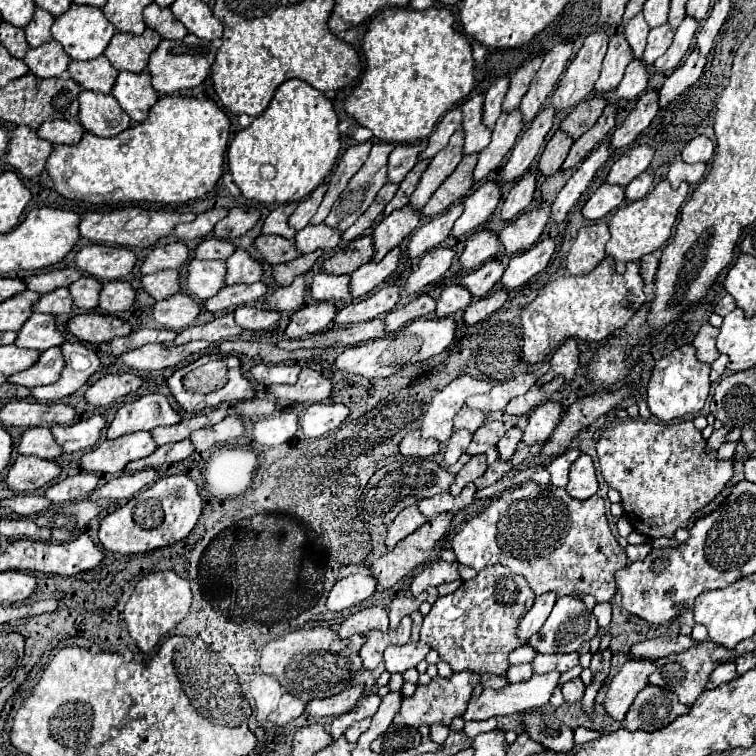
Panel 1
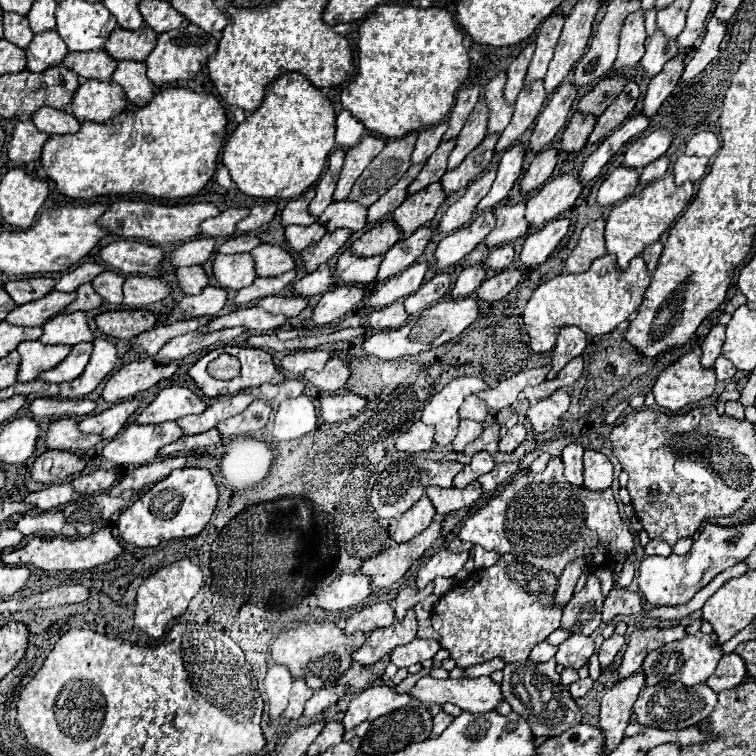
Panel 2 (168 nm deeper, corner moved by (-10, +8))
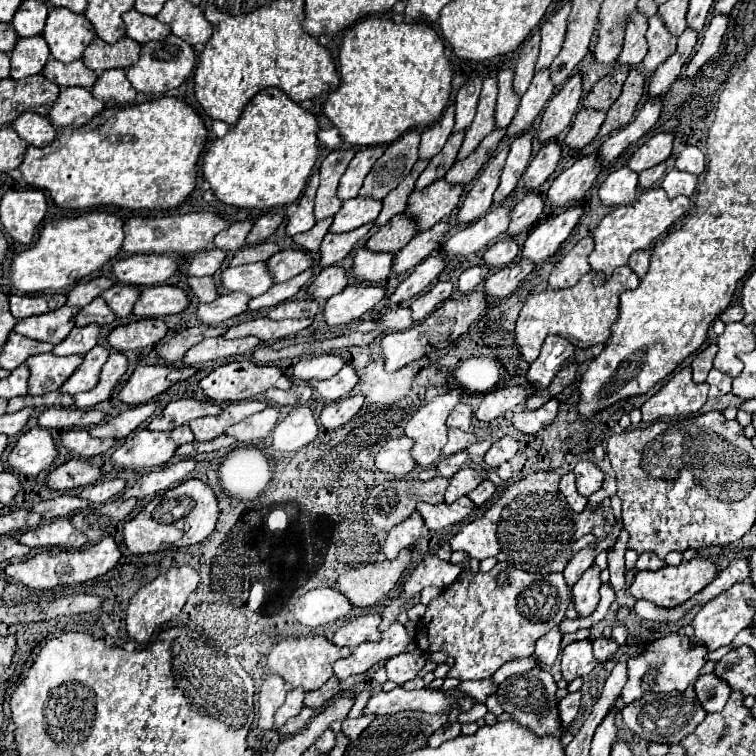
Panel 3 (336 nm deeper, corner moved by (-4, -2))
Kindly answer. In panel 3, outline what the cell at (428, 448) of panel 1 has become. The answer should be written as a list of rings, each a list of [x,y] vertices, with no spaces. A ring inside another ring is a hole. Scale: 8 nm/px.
[[[398,436],[388,440],[374,458],[374,468],[384,474],[384,478],[404,478],[402,474],[408,474],[416,463],[411,457],[410,438]]]

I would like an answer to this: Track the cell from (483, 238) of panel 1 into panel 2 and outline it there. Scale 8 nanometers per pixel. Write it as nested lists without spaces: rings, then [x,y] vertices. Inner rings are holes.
[[[514,204],[514,206],[502,206],[496,208],[496,228],[482,240],[486,248],[498,248],[502,244],[510,244],[516,238],[524,238],[528,234],[528,222],[524,220],[524,208],[526,204]]]

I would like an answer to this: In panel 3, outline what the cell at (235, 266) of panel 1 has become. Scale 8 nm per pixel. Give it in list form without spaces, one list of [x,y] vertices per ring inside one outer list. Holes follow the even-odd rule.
[[[284,250],[274,254],[274,258],[270,258],[266,264],[270,266],[270,272],[274,274],[274,282],[286,282],[298,276],[300,272],[308,270],[314,264],[314,260],[304,250]]]

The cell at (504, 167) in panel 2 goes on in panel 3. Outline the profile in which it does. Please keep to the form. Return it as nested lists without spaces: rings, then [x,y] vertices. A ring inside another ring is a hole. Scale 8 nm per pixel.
[[[528,130],[524,134],[520,134],[512,144],[510,144],[510,154],[506,160],[506,166],[502,170],[502,178],[498,184],[498,190],[494,194],[494,202],[500,204],[514,188],[516,182],[520,180],[522,172],[526,170],[530,158],[532,158],[532,138],[534,138],[534,130]]]

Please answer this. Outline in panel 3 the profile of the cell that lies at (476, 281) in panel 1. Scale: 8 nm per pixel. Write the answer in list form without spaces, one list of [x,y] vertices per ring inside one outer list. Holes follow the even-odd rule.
[[[504,238],[496,244],[492,244],[486,254],[484,254],[484,262],[490,266],[490,268],[502,268],[502,266],[508,266],[514,262],[514,258],[518,256],[518,242],[514,238]]]

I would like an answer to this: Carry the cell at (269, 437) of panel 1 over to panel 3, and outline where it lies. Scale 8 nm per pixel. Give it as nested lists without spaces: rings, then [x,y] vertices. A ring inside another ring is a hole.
[[[296,406],[290,414],[276,424],[272,434],[272,444],[276,450],[294,452],[306,444],[310,444],[318,434],[316,420],[308,406]]]

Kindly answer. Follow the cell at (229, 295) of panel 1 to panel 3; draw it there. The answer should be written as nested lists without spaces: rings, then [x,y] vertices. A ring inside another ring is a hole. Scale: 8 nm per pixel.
[[[306,270],[294,278],[290,278],[288,282],[282,282],[282,284],[274,284],[266,294],[262,296],[256,296],[250,300],[250,310],[262,310],[262,308],[272,308],[284,300],[290,300],[294,298],[312,278],[316,276],[314,270]]]

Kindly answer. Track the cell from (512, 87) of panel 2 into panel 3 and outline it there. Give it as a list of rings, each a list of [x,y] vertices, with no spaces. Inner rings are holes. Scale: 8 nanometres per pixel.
[[[534,30],[532,36],[526,40],[526,44],[524,44],[522,52],[520,52],[518,64],[514,68],[514,72],[516,72],[516,76],[514,76],[514,90],[520,96],[530,86],[530,80],[534,76],[534,66],[536,66],[538,52],[540,52],[540,32]]]

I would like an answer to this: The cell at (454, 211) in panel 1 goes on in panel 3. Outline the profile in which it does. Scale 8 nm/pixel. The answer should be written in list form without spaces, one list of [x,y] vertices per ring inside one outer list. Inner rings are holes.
[[[508,146],[500,148],[500,152],[484,166],[480,176],[474,180],[474,186],[468,190],[468,194],[462,202],[462,208],[458,210],[458,222],[462,222],[462,224],[474,222],[492,208],[492,204],[494,204],[492,196],[498,186],[506,156],[508,156]]]

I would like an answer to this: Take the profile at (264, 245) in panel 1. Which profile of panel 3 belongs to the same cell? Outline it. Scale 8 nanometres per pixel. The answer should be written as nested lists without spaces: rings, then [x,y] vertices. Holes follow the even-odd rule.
[[[332,216],[330,218],[324,218],[324,220],[318,220],[314,228],[310,228],[308,232],[302,232],[302,234],[296,234],[292,240],[296,242],[298,248],[306,250],[306,252],[318,252],[320,248],[320,242],[324,240],[324,236],[328,234],[328,228],[332,224]]]

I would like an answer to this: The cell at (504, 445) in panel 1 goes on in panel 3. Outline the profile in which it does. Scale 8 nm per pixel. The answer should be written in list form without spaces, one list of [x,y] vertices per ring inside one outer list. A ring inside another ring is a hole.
[[[504,436],[490,446],[490,450],[484,454],[484,462],[490,468],[498,468],[502,462],[508,462],[510,458],[514,458],[516,450],[518,450],[518,442],[510,436]]]

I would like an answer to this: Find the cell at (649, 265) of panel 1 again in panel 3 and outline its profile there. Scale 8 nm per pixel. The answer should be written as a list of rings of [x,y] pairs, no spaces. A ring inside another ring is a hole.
[[[638,250],[638,252],[632,252],[630,260],[628,260],[628,266],[634,270],[634,274],[638,274],[638,278],[642,278],[650,266],[650,250]]]

